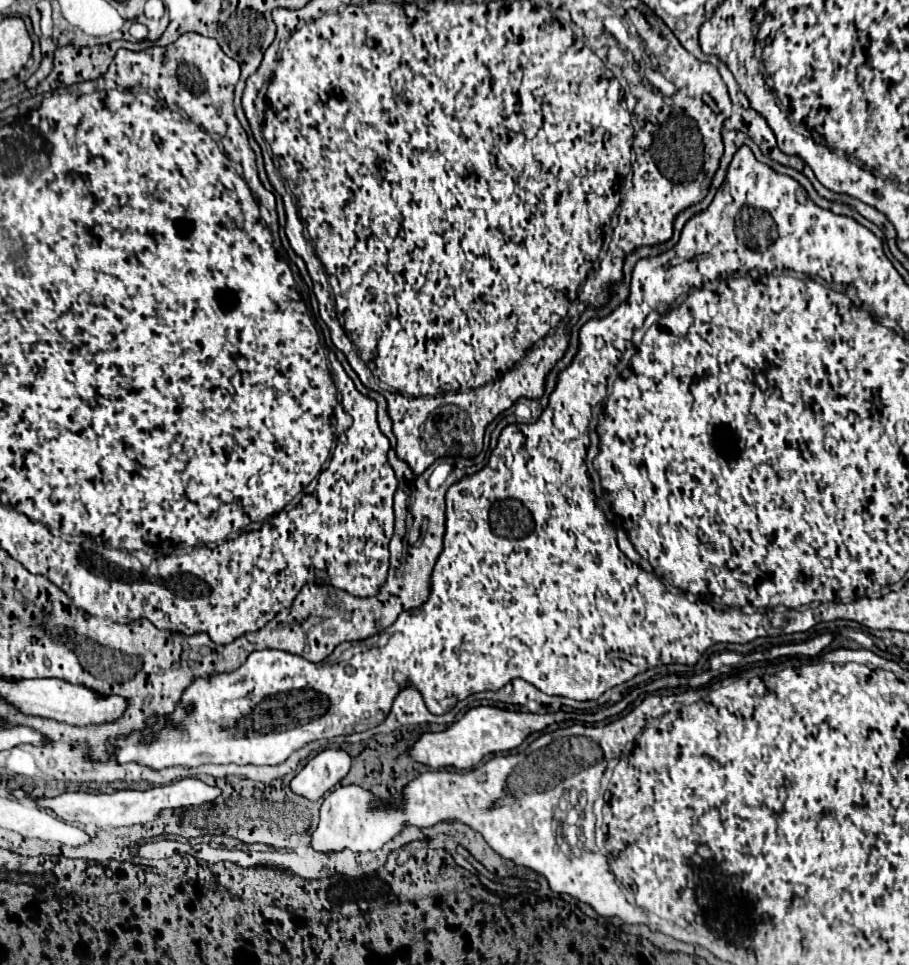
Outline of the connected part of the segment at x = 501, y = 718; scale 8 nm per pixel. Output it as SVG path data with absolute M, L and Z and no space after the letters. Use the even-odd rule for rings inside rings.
M476 706L470 708L460 720L450 724L442 732L424 732L420 738L408 748L408 756L414 762L426 764L434 770L454 768L454 770L470 770L474 768L486 754L496 754L504 750L518 748L528 734L540 732L550 724L560 722L560 712L534 714L520 710L506 710L500 706Z

